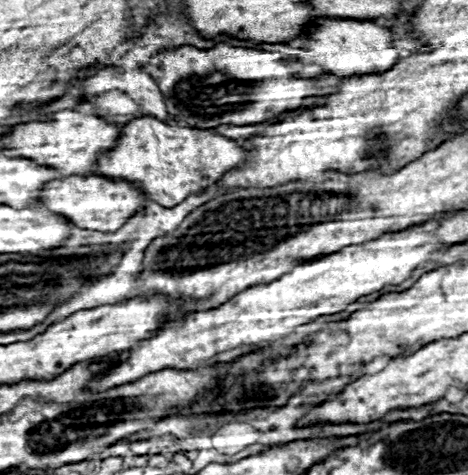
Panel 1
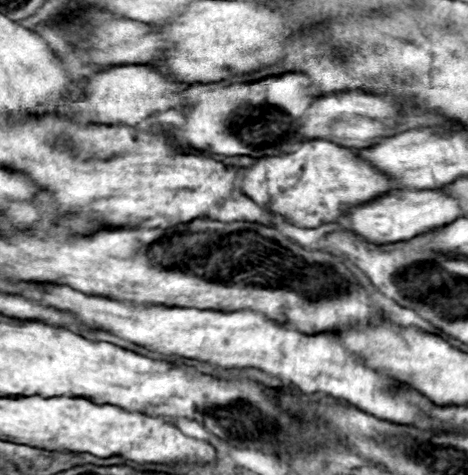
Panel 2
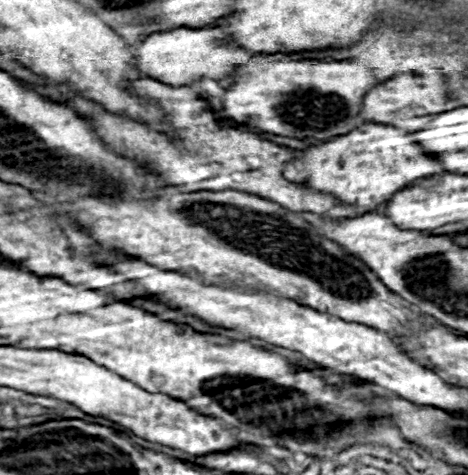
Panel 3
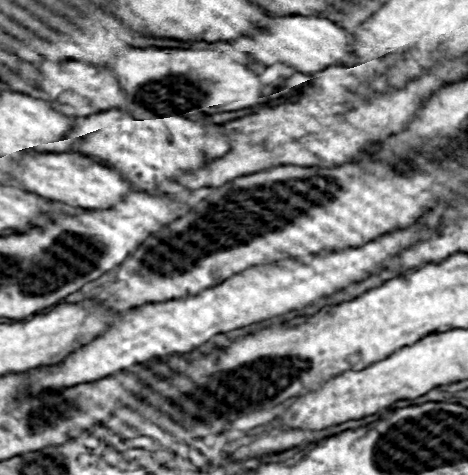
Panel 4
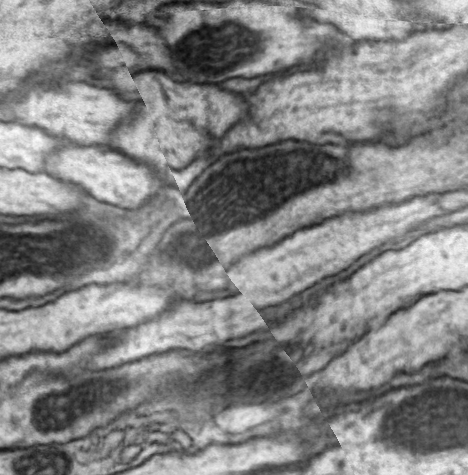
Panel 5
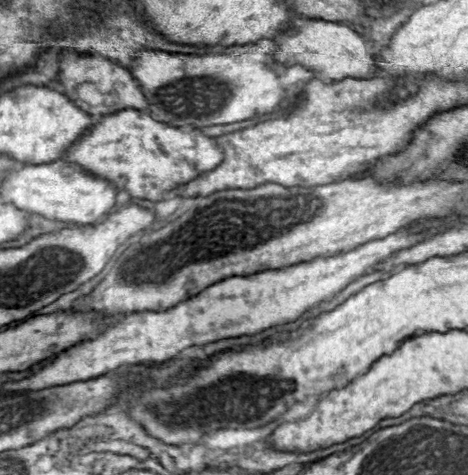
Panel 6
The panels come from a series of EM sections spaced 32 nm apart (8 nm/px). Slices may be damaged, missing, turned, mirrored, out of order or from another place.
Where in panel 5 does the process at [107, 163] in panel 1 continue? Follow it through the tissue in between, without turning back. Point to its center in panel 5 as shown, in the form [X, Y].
[173, 124]

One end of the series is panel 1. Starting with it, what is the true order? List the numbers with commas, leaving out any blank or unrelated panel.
1, 5, 2, 6, 4, 3

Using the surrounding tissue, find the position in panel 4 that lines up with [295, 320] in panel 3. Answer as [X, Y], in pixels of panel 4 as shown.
[222, 301]

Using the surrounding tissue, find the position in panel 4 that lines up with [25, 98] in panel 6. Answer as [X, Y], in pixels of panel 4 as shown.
[12, 106]

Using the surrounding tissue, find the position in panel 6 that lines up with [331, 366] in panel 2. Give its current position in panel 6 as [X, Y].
[137, 339]

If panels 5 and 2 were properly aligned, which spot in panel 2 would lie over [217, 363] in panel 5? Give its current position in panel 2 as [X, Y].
[286, 407]

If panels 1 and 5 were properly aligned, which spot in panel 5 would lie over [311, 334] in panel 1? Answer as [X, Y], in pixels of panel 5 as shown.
[318, 296]

